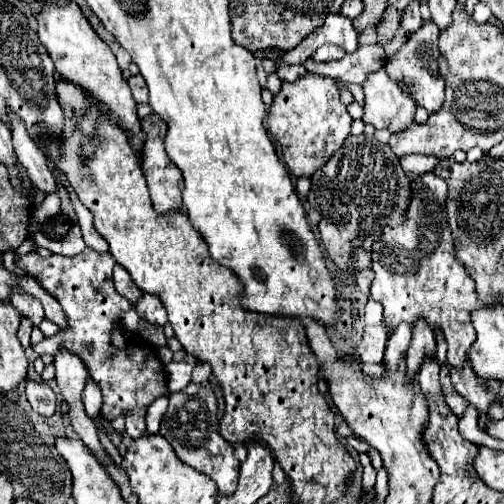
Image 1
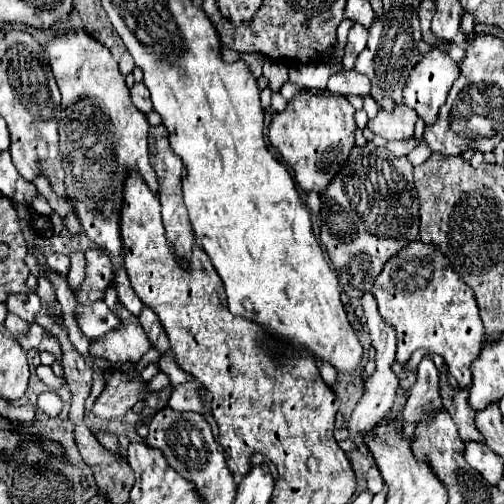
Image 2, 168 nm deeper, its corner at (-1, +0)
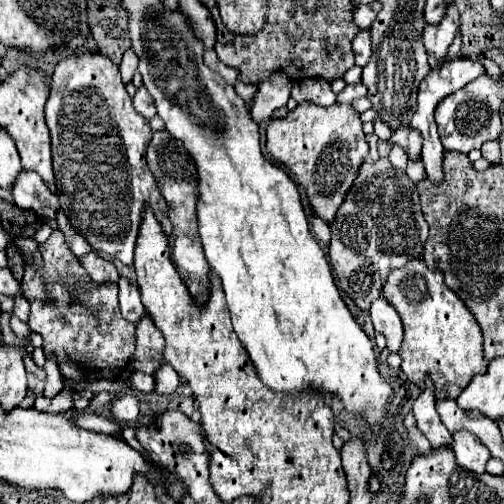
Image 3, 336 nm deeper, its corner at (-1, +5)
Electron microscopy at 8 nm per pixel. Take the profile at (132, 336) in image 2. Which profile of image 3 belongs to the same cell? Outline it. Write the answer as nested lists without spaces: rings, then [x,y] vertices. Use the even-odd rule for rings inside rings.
[[[55,230],[47,242],[39,244],[39,252],[43,264],[33,266],[29,262],[25,266],[21,290],[31,304],[27,324],[33,332],[41,334],[45,356],[53,354],[57,358],[57,368],[69,386],[83,380],[117,380],[135,348],[135,324],[127,322],[119,312],[117,284],[93,282],[65,246],[61,230]]]

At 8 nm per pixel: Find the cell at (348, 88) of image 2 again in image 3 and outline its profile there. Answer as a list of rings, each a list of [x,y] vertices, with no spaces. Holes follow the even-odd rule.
[[[359,82],[359,84],[349,84],[343,92],[337,94],[337,104],[351,104],[357,98],[363,98],[367,94],[367,88]]]

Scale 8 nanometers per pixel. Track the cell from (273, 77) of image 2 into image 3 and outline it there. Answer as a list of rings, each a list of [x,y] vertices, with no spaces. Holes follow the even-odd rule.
[[[283,72],[271,74],[271,78],[267,78],[259,86],[259,92],[257,92],[257,96],[249,108],[253,120],[257,124],[271,120],[273,112],[287,104],[289,94],[291,94],[291,86],[293,86],[293,82]]]

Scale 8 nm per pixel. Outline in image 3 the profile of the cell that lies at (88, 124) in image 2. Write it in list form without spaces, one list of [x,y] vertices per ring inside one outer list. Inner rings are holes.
[[[91,52],[59,62],[51,80],[45,122],[51,132],[61,210],[93,250],[133,266],[133,250],[145,208],[153,210],[167,236],[171,224],[167,204],[145,160],[153,132],[149,122],[133,108],[119,68],[109,58]]]

